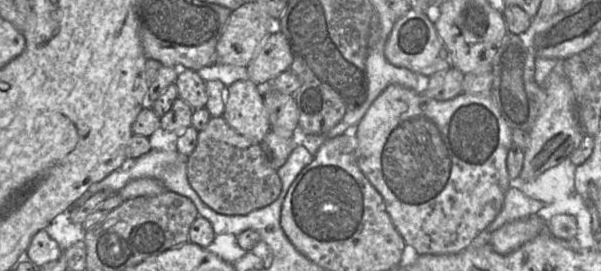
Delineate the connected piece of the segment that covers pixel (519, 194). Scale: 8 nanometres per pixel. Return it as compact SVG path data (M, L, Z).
M510 186L506 192L503 207L496 218L485 228L485 231L493 233L504 224L536 214L546 204L532 199L519 189Z

